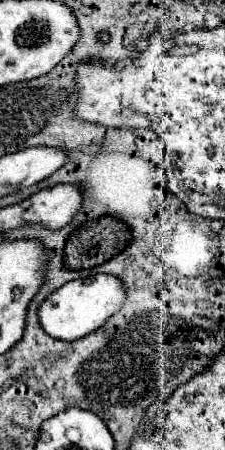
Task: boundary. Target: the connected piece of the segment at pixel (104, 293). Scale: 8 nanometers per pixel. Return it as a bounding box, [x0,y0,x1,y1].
[37,275,125,341]

